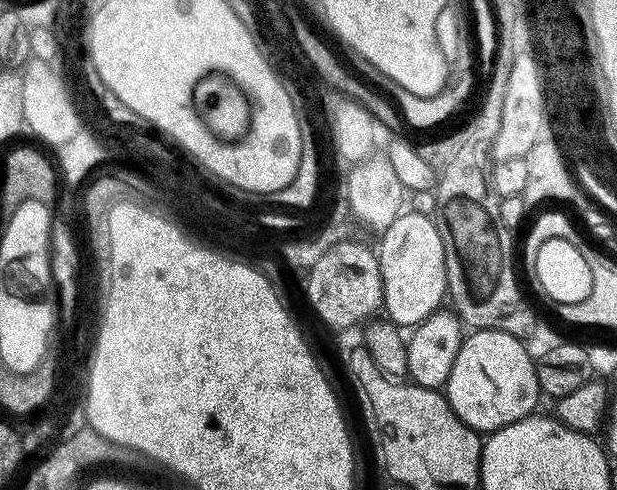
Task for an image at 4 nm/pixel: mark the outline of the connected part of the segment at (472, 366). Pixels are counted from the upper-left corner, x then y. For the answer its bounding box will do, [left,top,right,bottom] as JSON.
[446,330,542,432]

